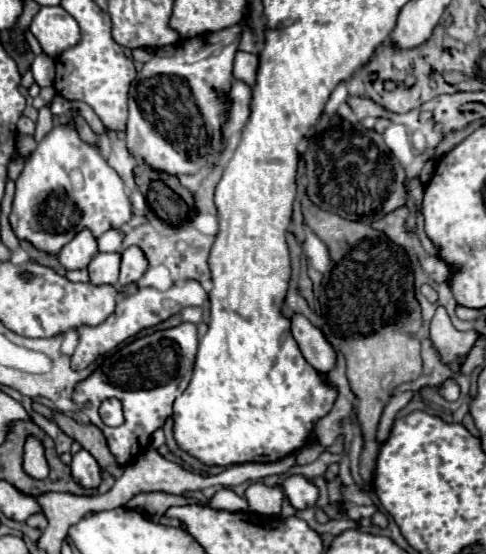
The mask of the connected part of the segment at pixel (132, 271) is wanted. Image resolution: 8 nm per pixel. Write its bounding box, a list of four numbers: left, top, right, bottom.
[119,247,147,287]

